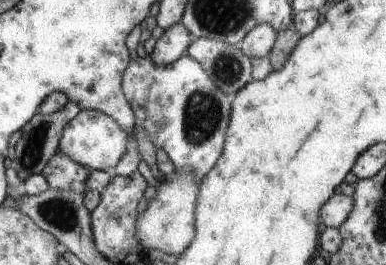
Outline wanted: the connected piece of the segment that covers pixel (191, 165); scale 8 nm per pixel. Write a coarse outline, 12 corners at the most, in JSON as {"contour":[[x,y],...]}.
{"contour":[[186,53],[125,71],[124,93],[175,173],[224,153],[234,95]]}

